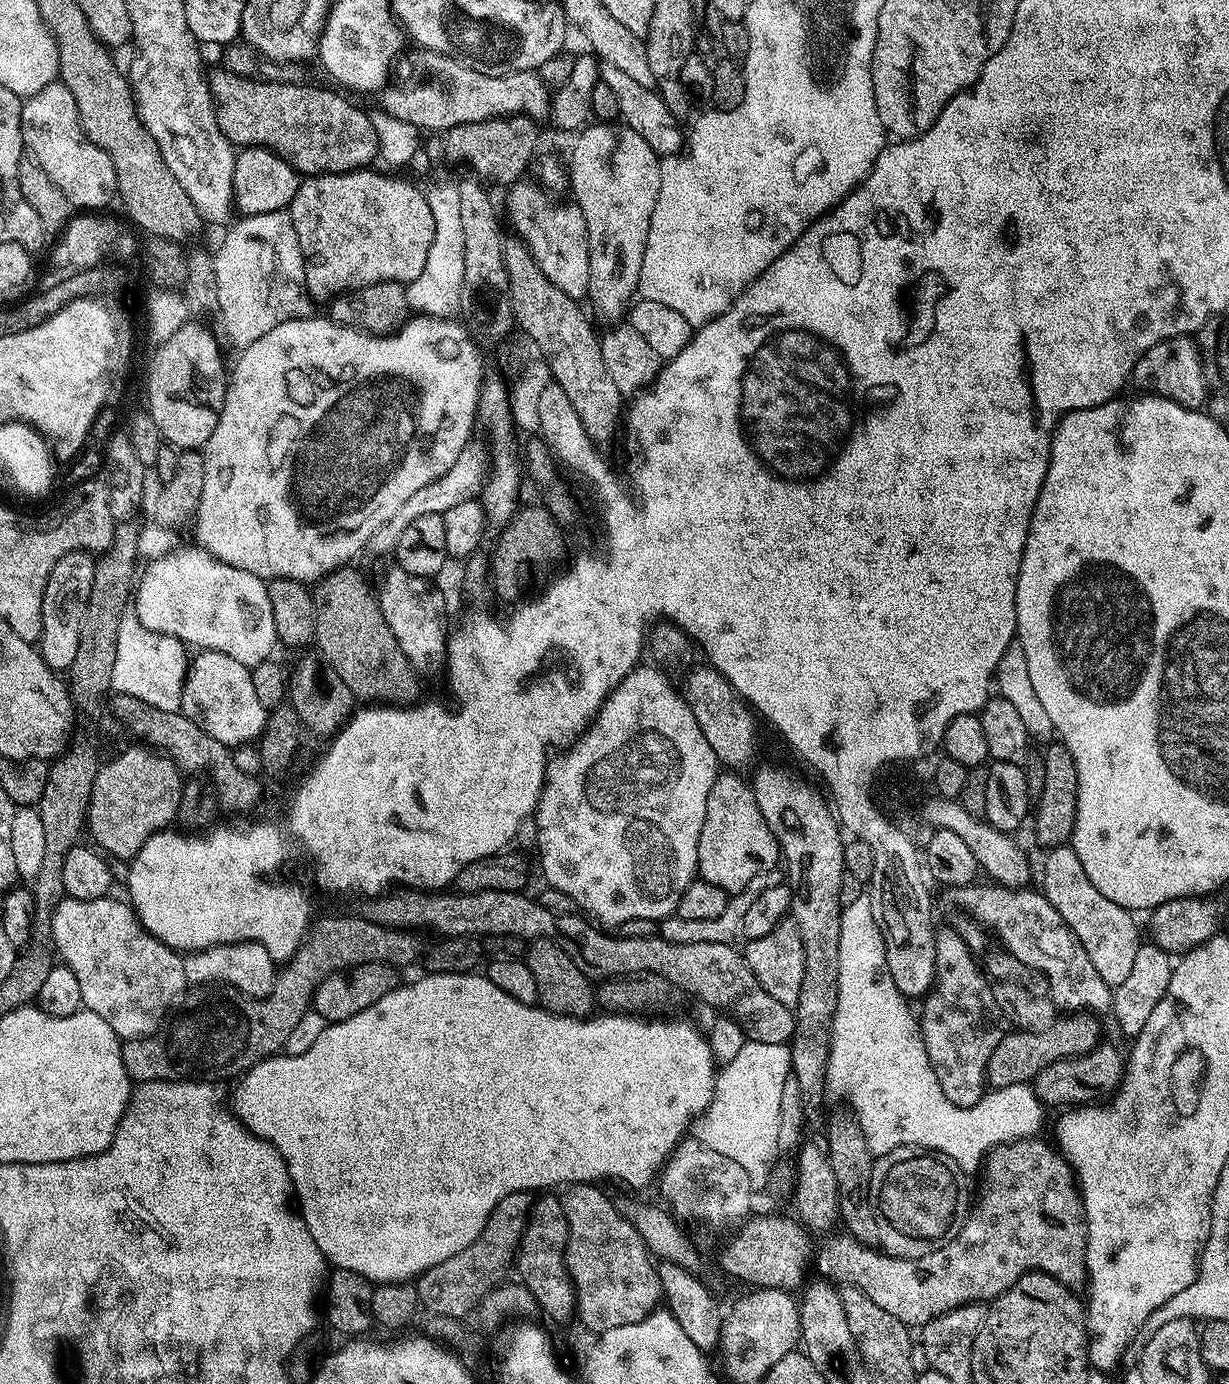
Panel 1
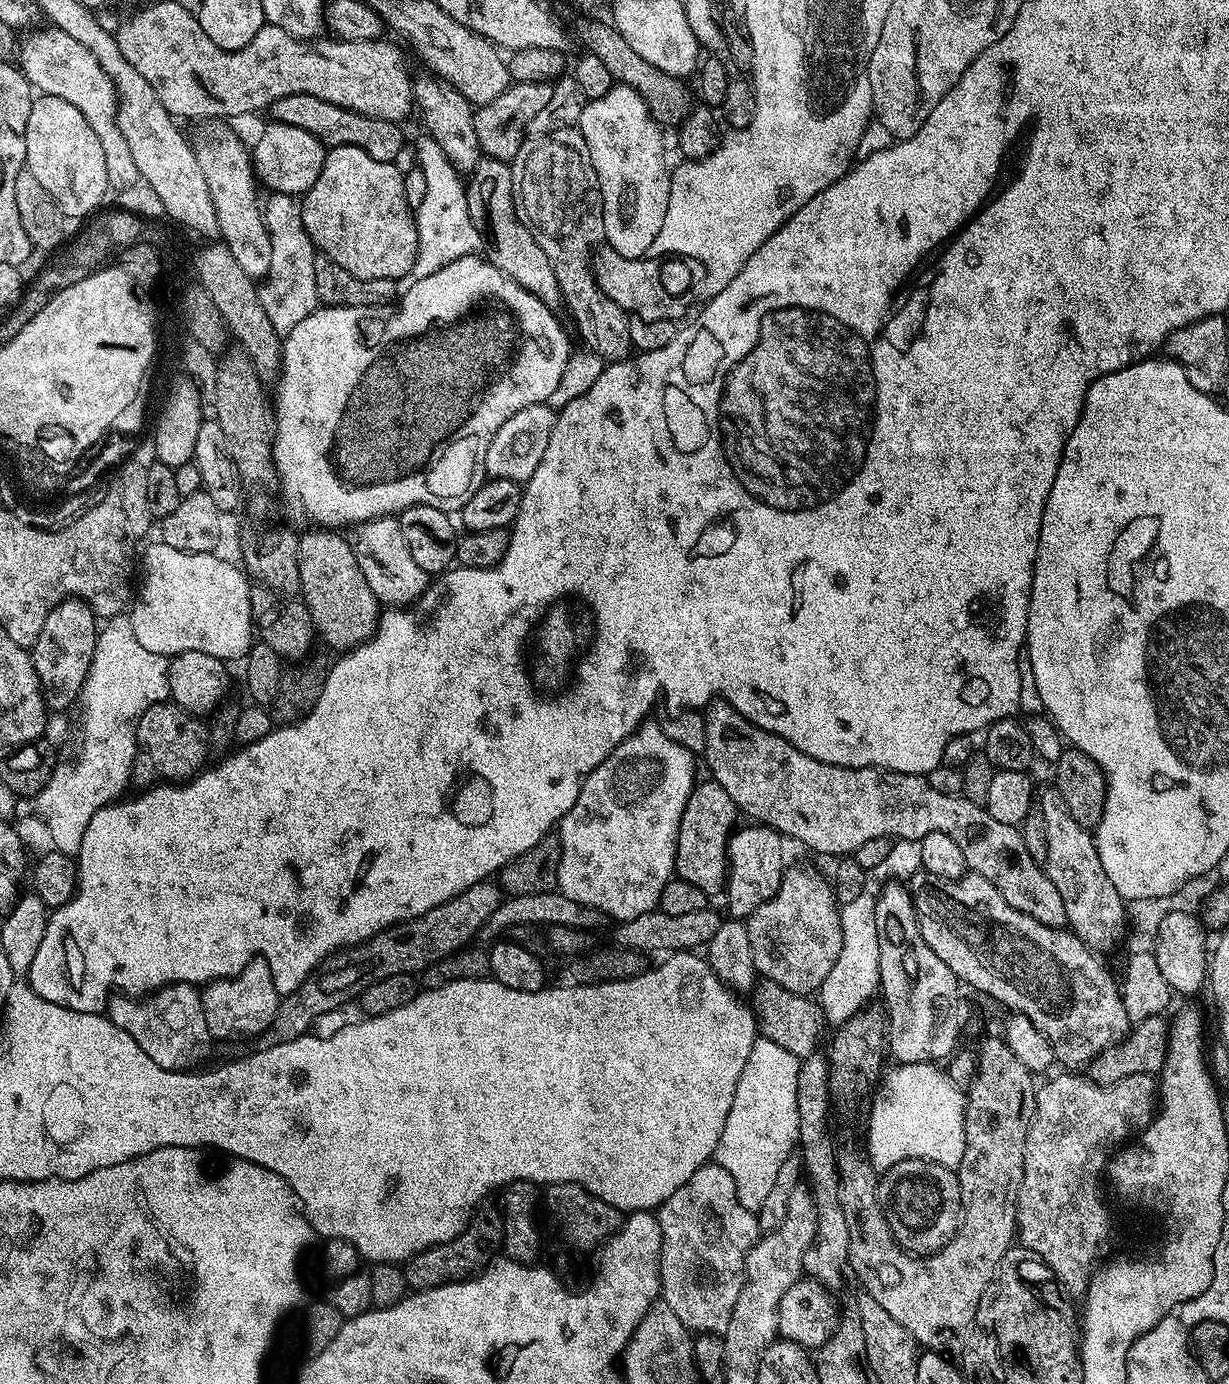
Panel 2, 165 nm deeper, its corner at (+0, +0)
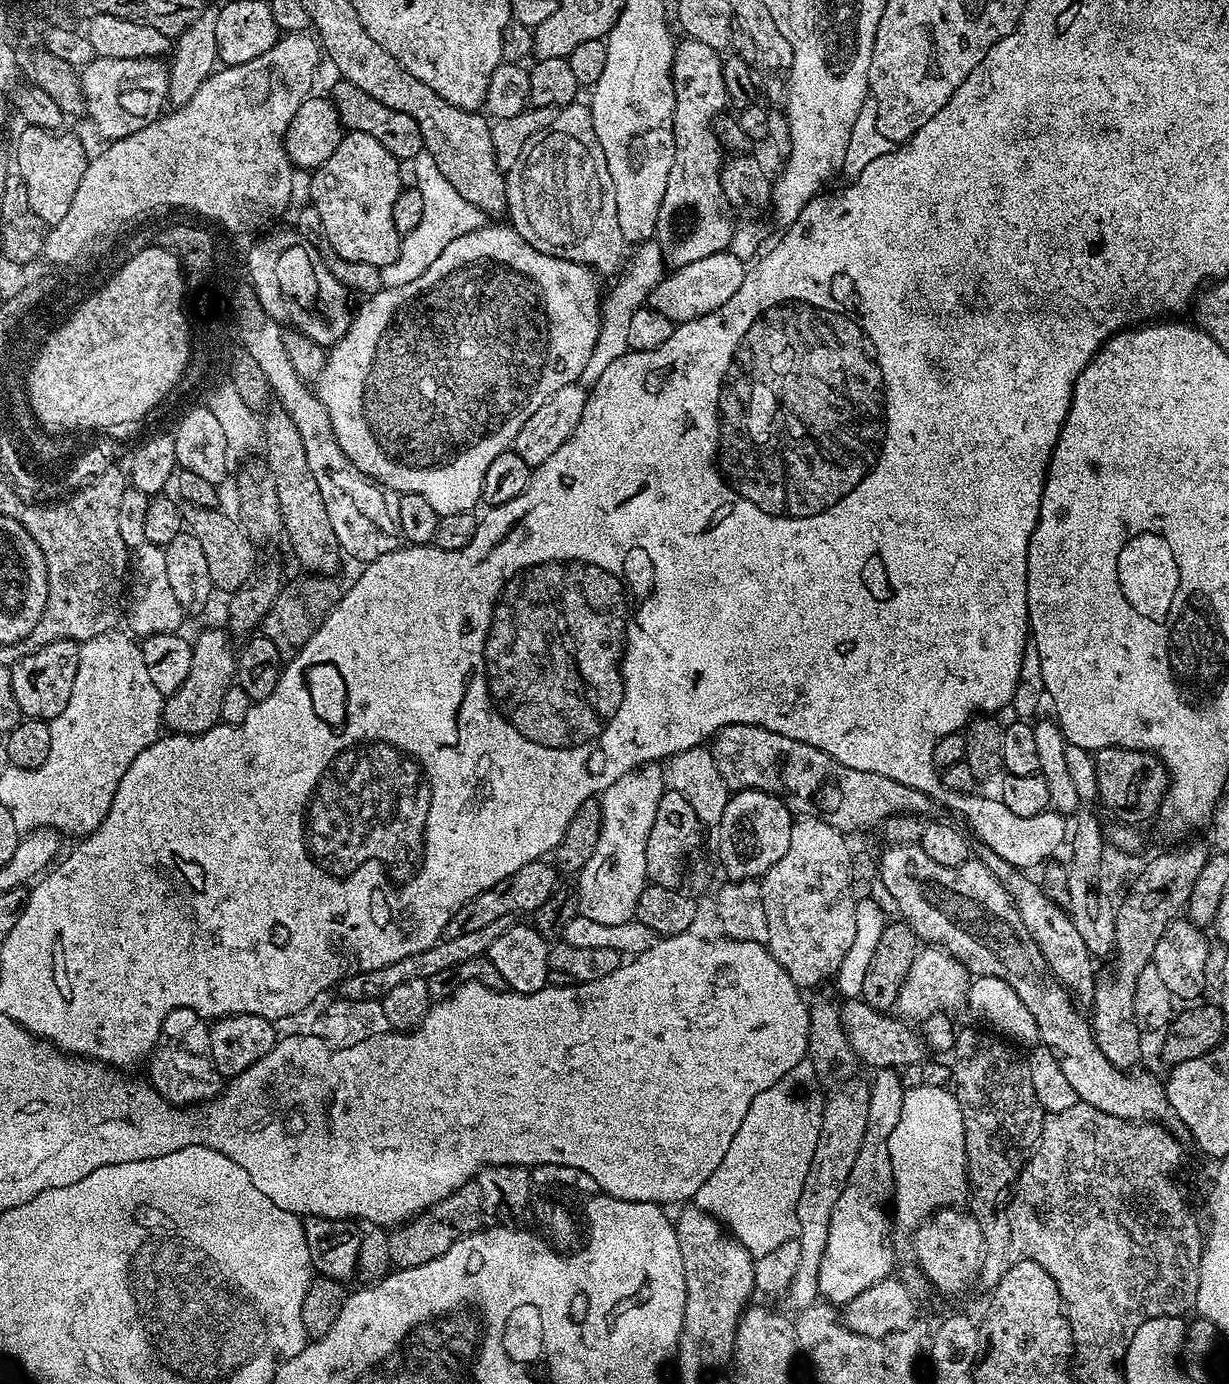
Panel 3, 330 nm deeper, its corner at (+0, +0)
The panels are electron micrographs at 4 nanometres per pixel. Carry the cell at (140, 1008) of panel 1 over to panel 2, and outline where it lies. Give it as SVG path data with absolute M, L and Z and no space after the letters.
M168 984L143 998L133 998L123 994L113 995L109 999L106 1015L114 1022L114 1026L126 1030L126 1034L130 1034L130 1038L134 1038L134 1042L138 1042L138 1046L142 1046L142 1050L146 1050L146 1054L150 1054L150 1058L158 1062L158 1066L169 1070L188 1070L199 1065L196 1063L203 1058L204 1051L207 1050L208 1044L210 1045L200 992L190 984Z

